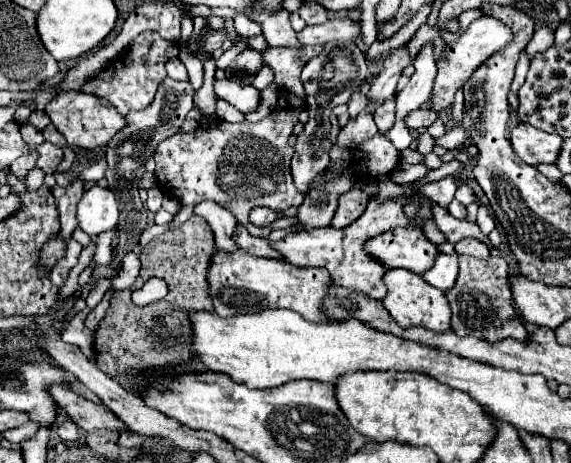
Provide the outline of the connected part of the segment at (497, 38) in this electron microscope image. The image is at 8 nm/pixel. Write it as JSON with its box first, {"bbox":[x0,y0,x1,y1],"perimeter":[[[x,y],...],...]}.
{"bbox":[429,17,513,113],"perimeter":[[[479,17],[475,19],[467,31],[453,43],[447,43],[441,59],[437,61],[437,79],[433,83],[433,91],[429,95],[429,109],[439,113],[447,107],[453,105],[453,95],[457,89],[463,87],[463,83],[469,79],[469,75],[485,61],[489,59],[495,51],[499,51],[501,47],[505,47],[509,41],[513,39],[511,29],[507,25],[503,25],[501,21],[493,19],[493,17]]]}

